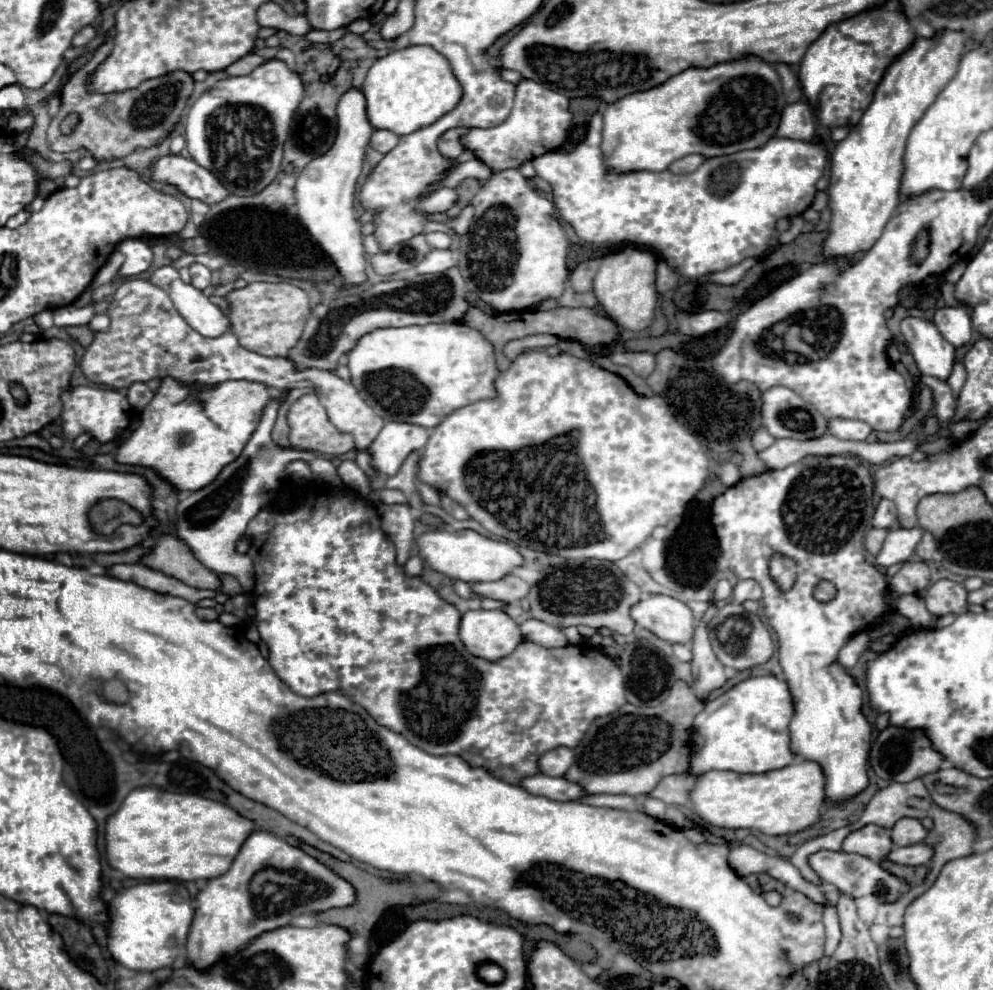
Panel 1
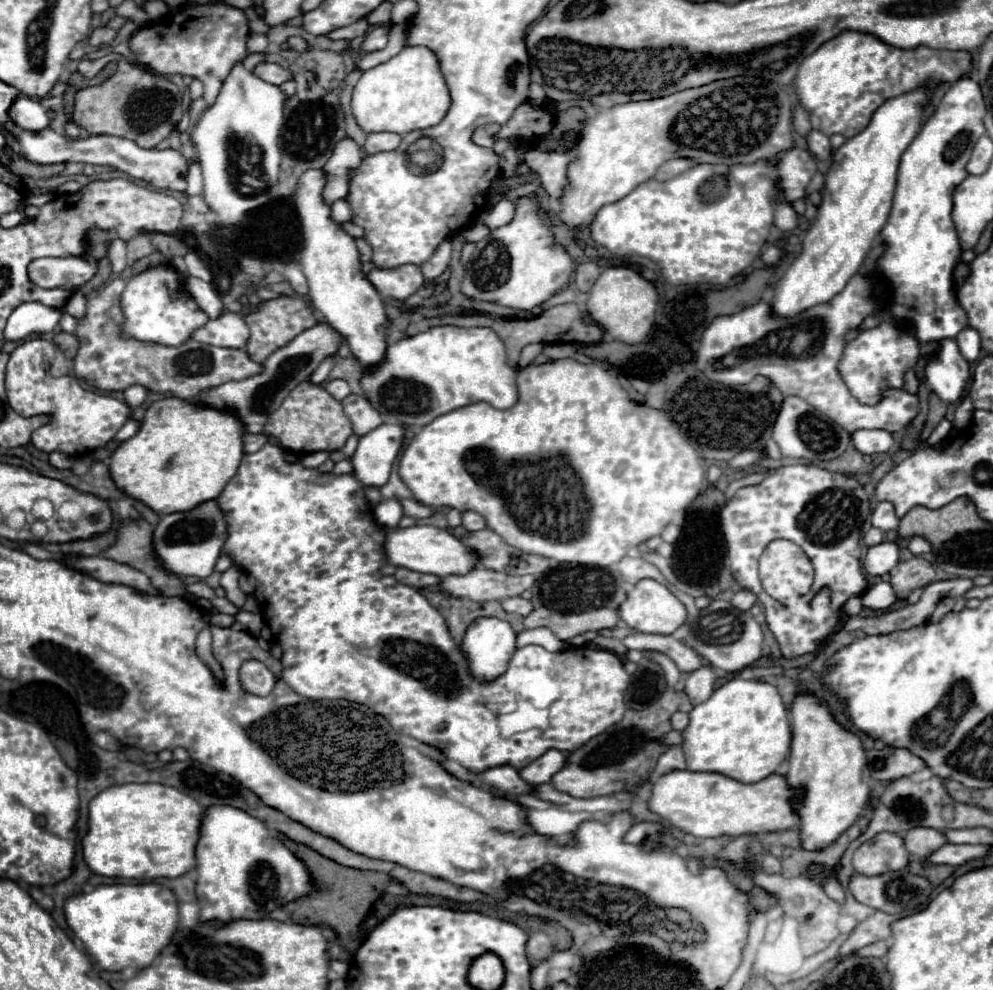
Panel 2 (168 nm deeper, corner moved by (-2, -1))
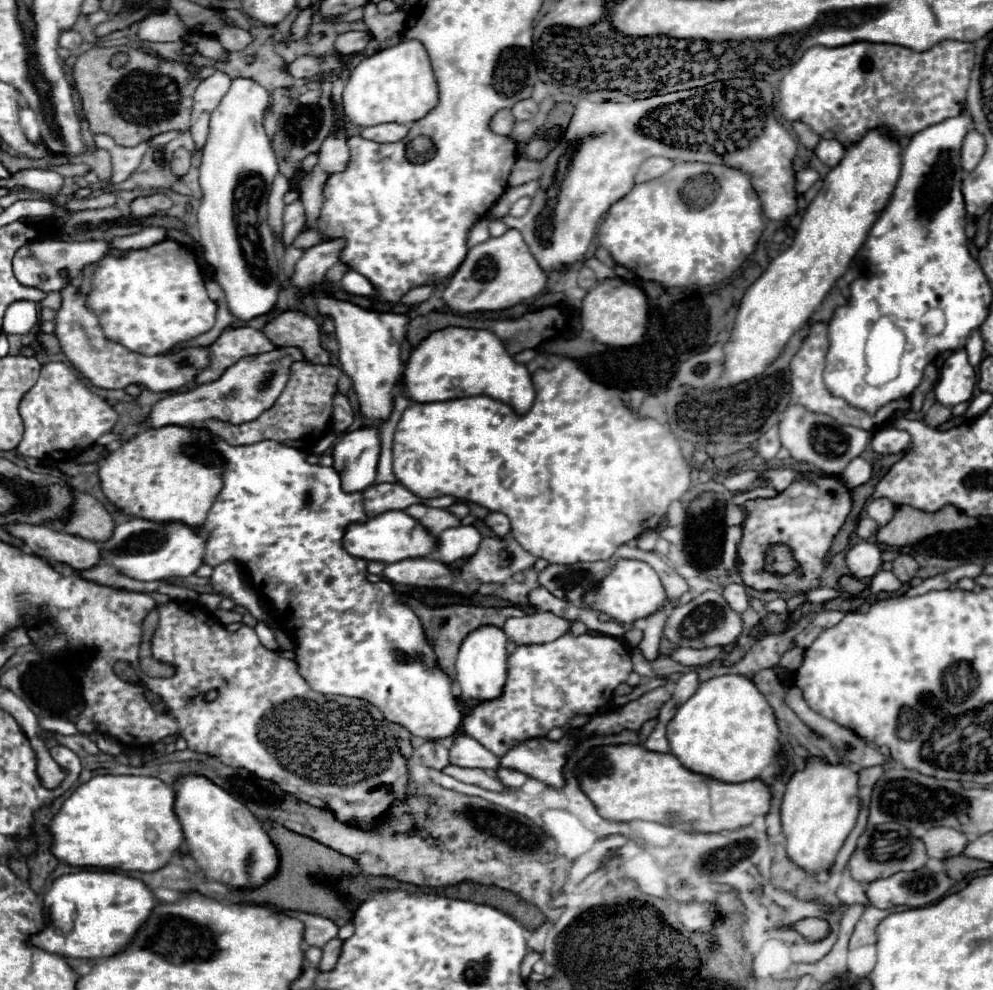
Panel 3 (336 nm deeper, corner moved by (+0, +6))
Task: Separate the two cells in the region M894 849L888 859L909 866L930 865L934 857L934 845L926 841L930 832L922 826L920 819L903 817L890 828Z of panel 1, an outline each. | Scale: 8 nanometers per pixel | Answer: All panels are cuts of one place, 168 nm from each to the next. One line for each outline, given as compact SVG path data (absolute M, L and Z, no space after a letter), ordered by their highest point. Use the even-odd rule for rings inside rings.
M903 817L890 828L890 834L894 847L905 847L920 843L926 843L930 832L922 826L920 819Z
M926 843L905 847L894 847L888 859L892 862L909 866L930 865L934 857L934 845Z

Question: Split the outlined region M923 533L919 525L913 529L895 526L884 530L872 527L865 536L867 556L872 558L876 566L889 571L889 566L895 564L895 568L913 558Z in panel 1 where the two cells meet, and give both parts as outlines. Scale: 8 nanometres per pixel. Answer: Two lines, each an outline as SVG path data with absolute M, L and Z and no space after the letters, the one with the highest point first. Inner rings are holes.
M900 526L888 529L887 536L881 545L881 550L872 558L876 566L882 570L899 566L905 561L910 561L915 552L917 544L921 541L924 530L916 526L913 529L906 529Z
M872 527L865 536L867 556L873 558L881 550L881 545L887 536L888 530Z

